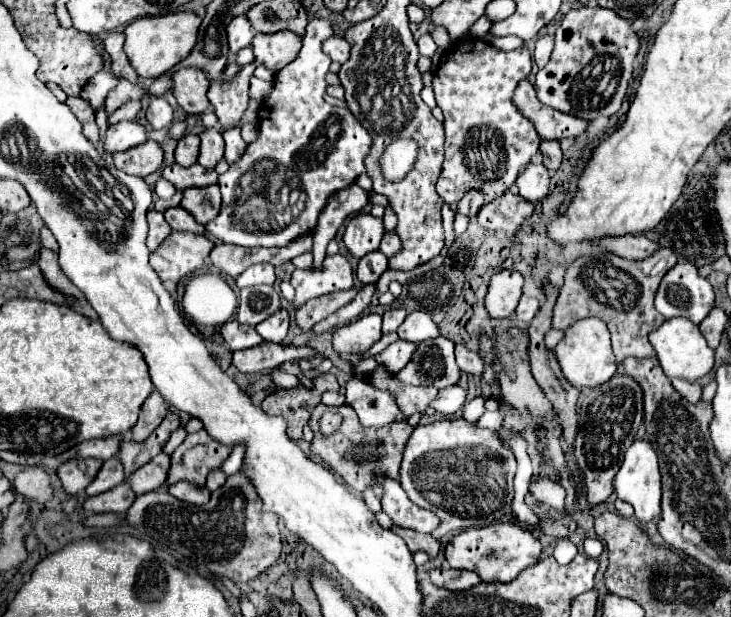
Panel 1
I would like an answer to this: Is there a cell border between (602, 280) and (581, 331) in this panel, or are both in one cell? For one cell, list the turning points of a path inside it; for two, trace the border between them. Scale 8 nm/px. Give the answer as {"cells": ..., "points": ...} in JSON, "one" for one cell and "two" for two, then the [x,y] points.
{"cells":"two","points":[[565,330],[573,325],[574,322],[586,319],[587,317],[598,317],[605,321],[611,332],[615,363],[620,368]]}

